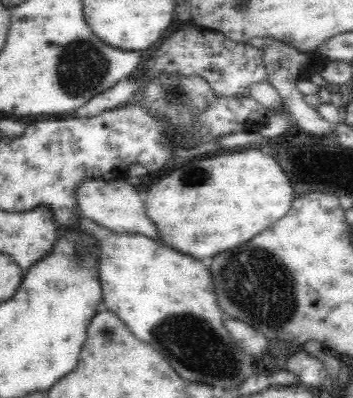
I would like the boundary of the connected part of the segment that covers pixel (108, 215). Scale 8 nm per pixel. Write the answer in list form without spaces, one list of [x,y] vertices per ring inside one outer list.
[[[126,177],[83,180],[76,187],[74,196],[83,216],[113,233],[141,233],[150,238],[157,237],[158,229],[146,214],[144,195]]]

